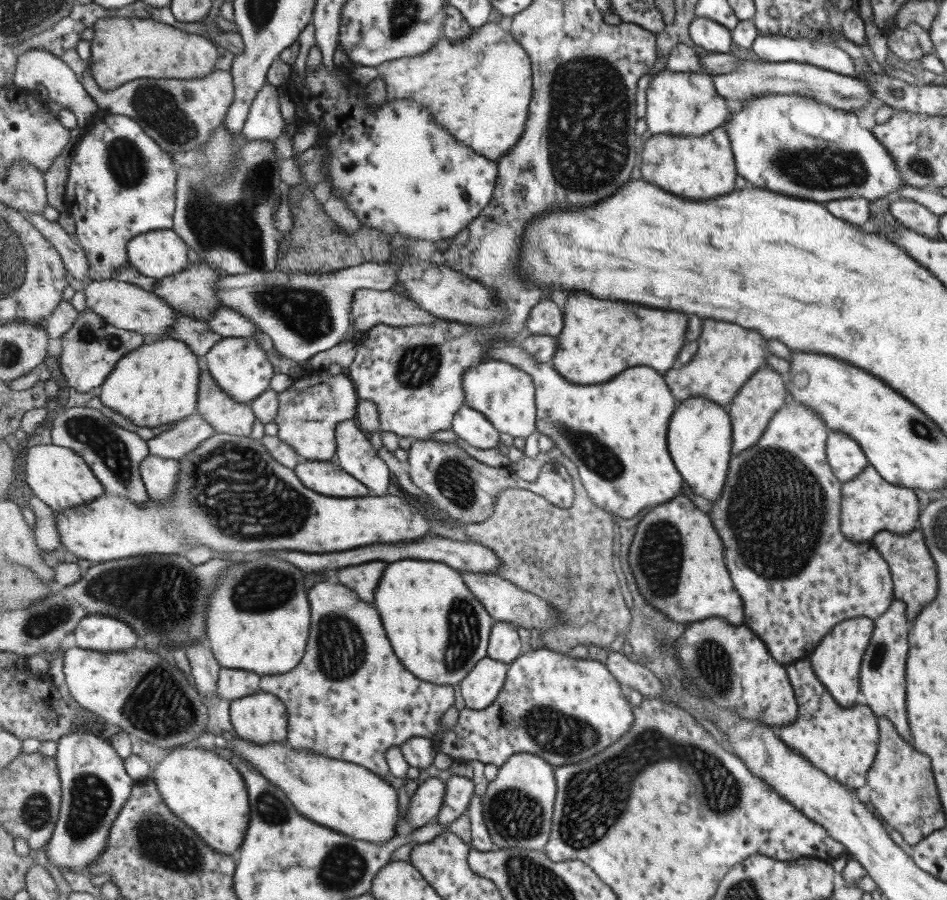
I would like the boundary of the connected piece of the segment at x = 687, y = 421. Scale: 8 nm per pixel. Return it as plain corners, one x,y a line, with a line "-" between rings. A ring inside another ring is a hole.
688,398
678,403
678,408
671,419
671,454
675,454
674,460
683,478
687,478
687,484
691,486
695,495
704,500
717,502
717,498
723,496
726,482
730,474
730,460
734,450
734,427
728,407
723,407
710,398

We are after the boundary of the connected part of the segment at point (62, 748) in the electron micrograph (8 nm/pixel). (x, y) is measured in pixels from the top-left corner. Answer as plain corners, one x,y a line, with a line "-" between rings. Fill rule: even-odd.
92,732
67,734
61,738
55,757
62,780
62,810
45,853
58,868
93,876
90,866
107,850
111,828
130,800
137,782
127,773
125,760
111,743

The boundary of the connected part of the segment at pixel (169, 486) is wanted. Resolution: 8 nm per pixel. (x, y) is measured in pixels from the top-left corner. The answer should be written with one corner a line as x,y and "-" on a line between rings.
150,455
142,462
142,477
151,499
167,502
175,496
175,484
179,480
180,462
175,459

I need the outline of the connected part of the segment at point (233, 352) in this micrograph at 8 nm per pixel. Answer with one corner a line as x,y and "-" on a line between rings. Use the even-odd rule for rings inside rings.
223,337
205,356
207,367
217,384
235,400
251,403
269,390
272,378
276,375
267,352
255,338

